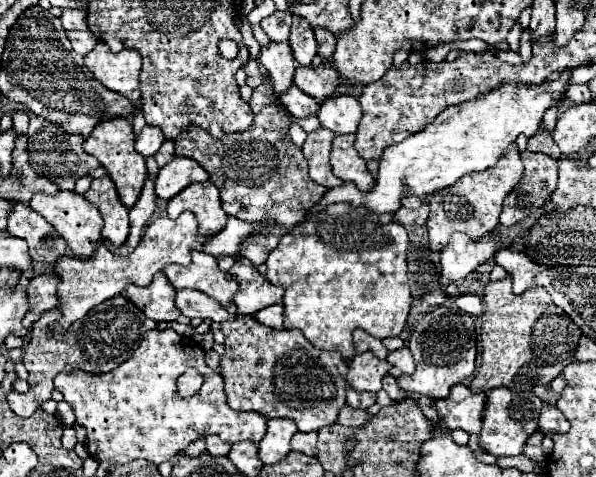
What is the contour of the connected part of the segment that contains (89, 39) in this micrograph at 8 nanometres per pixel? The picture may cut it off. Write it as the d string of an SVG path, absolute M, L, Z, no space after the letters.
M84 30L84 32L68 32L66 36L72 42L72 50L78 52L80 56L86 56L98 44L98 40L94 38L94 34L90 30Z

